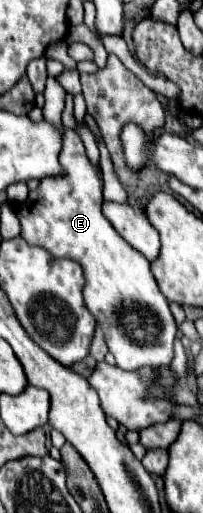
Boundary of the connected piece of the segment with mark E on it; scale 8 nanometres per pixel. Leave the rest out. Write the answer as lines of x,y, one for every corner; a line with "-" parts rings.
69,128
65,132
59,162
67,168
67,180
41,180
39,188
29,193
21,212
17,212
21,236
57,258
71,258
83,266
87,280
83,290
85,304
101,324
109,352
115,356
119,368
169,366
177,324
167,298
161,296
147,258
127,246
101,214
103,180
99,170
89,162
81,138

